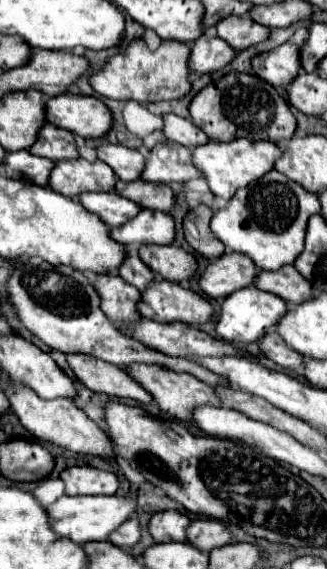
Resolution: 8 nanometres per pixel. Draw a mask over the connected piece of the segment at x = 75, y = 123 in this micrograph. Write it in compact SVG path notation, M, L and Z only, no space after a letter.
M73 93L47 101L47 121L83 139L103 137L113 127L113 115L101 99Z

